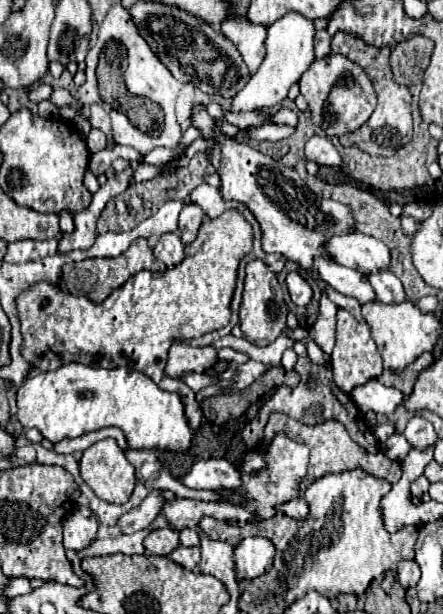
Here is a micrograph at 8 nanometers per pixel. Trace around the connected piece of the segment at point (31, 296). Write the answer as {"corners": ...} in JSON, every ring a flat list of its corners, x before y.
{"corners":[[228,210,224,216,204,222,198,230,198,236,192,244,186,244,184,260,168,268,166,272,148,272,140,270,136,276,130,276,126,284,116,288,104,302,96,304,86,296,76,296,70,292,60,290,48,282,36,282,28,290,24,290,16,298,20,330,22,330,22,346,20,354,24,360,36,370,58,368,62,364,80,362,94,368,120,368,126,366,130,370,138,370,160,382,164,376,168,348,176,340,190,340,200,338,206,332,220,330,230,320,230,300,236,286,236,270,240,258,252,250,252,228,242,218,240,212]]}

